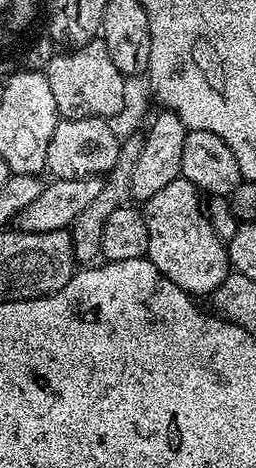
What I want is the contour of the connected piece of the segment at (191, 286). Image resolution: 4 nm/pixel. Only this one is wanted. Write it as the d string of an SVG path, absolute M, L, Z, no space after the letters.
M180 176L172 183L168 183L168 187L164 187L159 193L152 195L152 199L144 202L144 214L148 223L146 257L164 276L172 279L172 283L176 283L176 287L180 287L185 293L191 295L199 295L198 293L208 295L212 291L216 291L216 287L220 287L220 283L224 283L224 279L232 272L230 260L226 254L226 241L218 238L213 223L206 218L206 213L202 210L201 199L203 200L198 188Z

